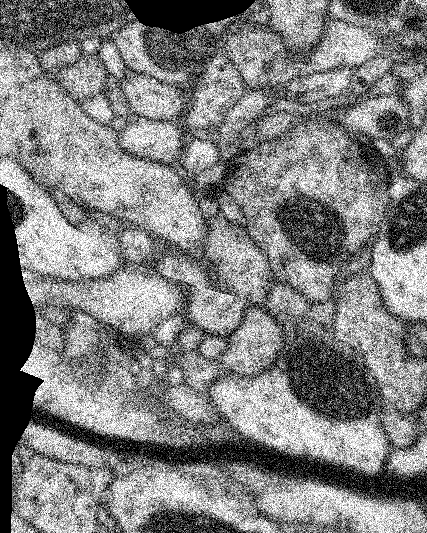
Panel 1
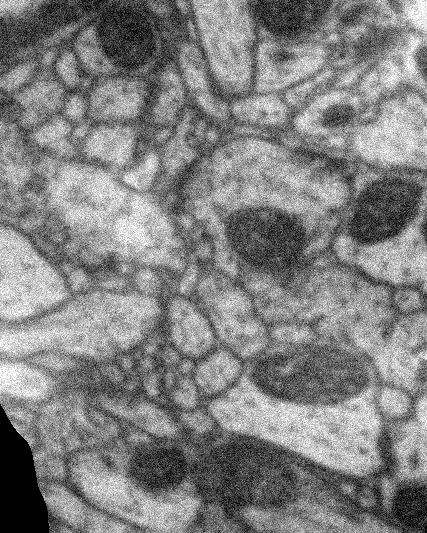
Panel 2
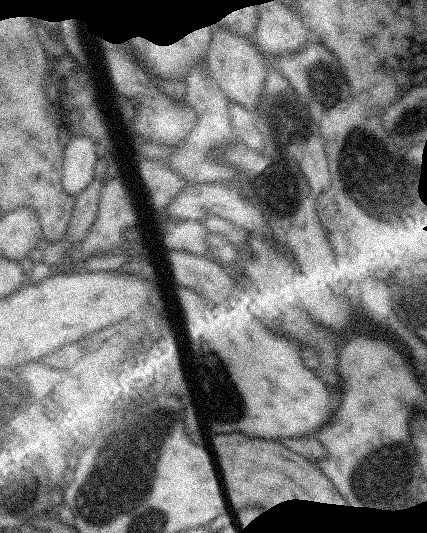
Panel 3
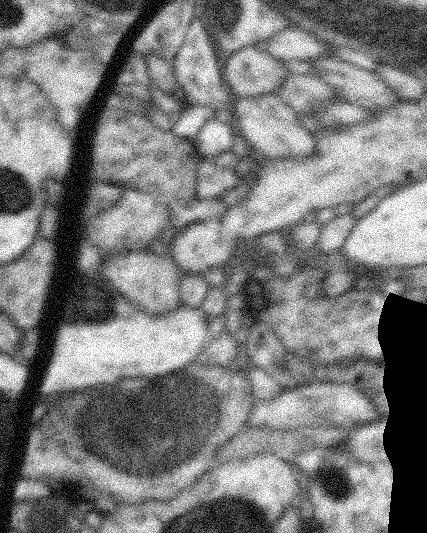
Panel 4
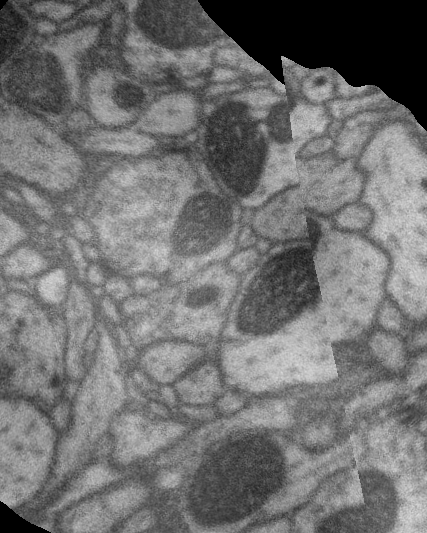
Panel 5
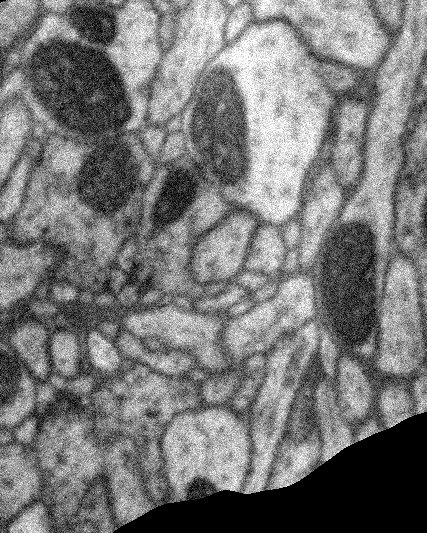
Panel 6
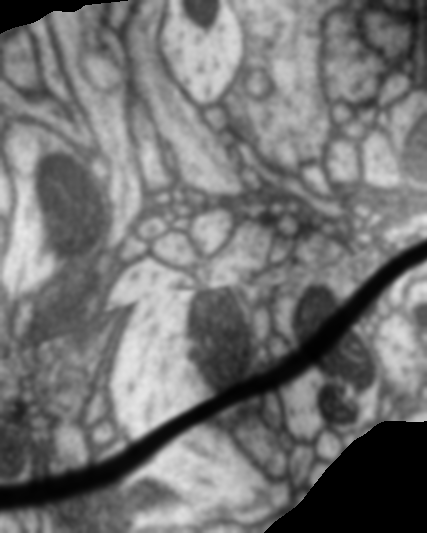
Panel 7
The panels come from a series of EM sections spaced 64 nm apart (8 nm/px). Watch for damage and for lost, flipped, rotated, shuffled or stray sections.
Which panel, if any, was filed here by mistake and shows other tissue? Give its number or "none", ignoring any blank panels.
none

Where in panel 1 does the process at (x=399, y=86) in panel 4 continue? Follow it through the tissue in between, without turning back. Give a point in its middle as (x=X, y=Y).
(x=64, y=55)

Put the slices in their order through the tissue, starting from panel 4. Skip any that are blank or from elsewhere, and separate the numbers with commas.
4, 1, 2, 7, 5, 6, 3

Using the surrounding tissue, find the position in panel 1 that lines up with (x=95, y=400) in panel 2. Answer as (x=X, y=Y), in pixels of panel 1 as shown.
(x=103, y=369)

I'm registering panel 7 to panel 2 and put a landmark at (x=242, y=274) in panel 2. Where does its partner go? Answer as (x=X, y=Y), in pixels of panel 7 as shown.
(x=274, y=266)

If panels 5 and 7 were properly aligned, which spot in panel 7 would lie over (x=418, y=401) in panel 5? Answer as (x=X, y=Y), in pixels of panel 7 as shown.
(x=23, y=425)

